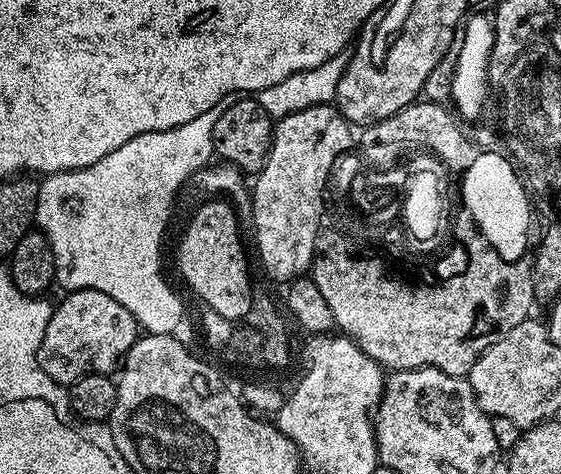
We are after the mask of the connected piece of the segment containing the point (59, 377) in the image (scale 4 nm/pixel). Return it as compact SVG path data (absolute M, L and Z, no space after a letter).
M82 288L67 292L64 297L60 304L52 307L49 326L45 326L45 338L41 338L41 370L45 370L55 383L64 386L74 384L89 372L102 376L114 373L141 335L133 314L129 314L121 302L109 298L109 294L101 294L101 290Z

